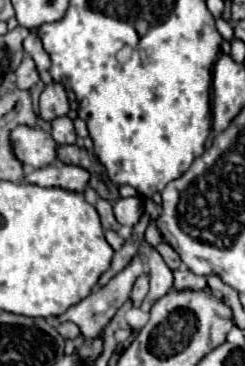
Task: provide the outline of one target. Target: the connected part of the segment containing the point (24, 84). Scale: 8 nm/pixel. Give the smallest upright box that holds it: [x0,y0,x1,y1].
[16,56,38,90]

